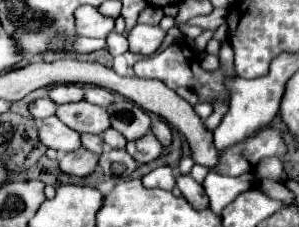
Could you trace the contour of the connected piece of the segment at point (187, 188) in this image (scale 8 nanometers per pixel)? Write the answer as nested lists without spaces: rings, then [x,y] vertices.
[[[177,175],[177,187],[181,189],[183,197],[193,203],[193,209],[209,209],[209,197],[205,195],[205,189],[189,175]]]

